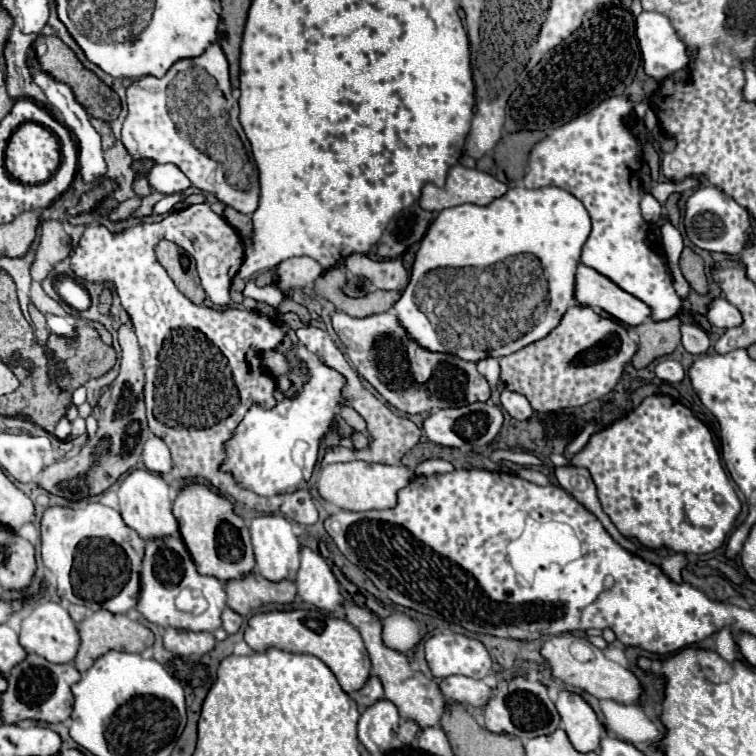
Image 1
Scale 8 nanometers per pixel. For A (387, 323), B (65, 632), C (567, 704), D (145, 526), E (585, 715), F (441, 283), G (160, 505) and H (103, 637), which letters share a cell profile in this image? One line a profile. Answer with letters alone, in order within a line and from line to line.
A
B
C E
D G
F
H

